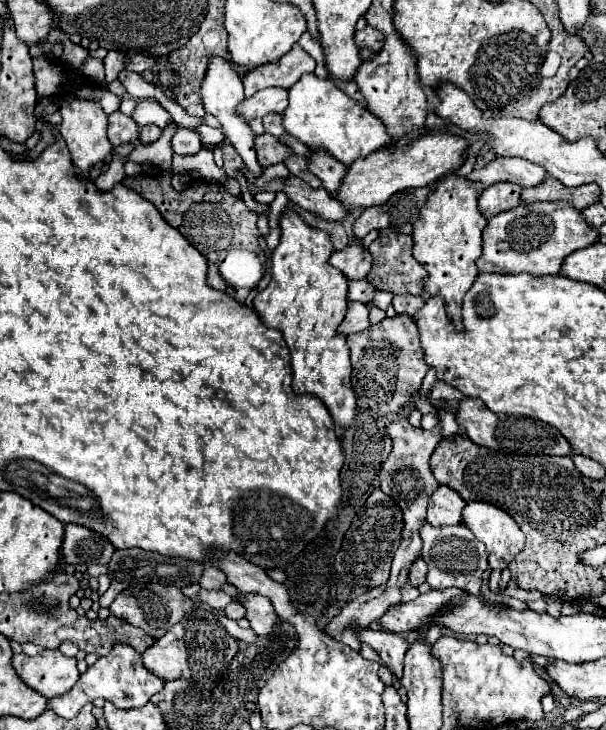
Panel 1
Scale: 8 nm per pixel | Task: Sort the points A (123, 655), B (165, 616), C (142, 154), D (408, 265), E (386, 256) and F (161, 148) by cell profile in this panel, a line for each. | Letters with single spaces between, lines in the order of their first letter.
A
B
C F
D E

